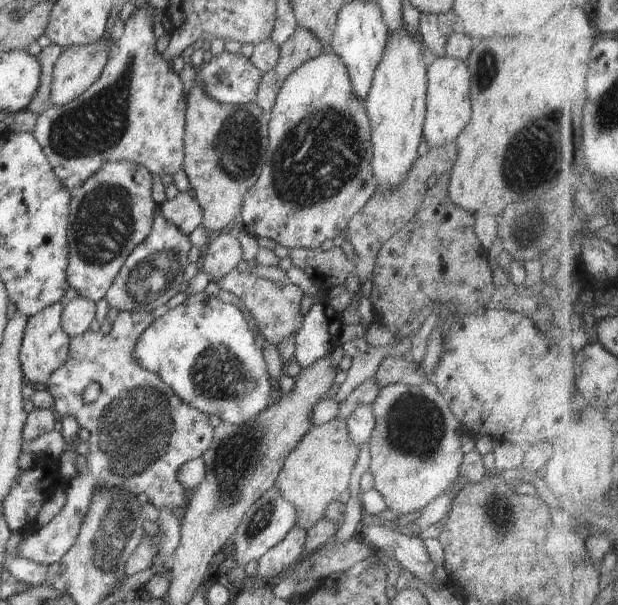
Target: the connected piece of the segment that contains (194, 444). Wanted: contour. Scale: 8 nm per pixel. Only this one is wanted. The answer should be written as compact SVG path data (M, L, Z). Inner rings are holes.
M121 311L118 313L117 317L112 322L112 330L108 334L104 334L102 331L93 332L91 330L85 331L83 334L72 336L69 340L69 350L67 353L67 358L64 360L64 363L60 364L60 367L57 367L50 375L47 381L47 385L45 388L50 392L50 395L54 400L54 409L60 413L61 417L64 416L72 416L77 422L78 425L82 429L86 429L90 434L89 440L89 450L85 455L88 463L88 471L85 473L79 473L73 480L70 480L70 483L65 483L64 490L66 492L66 499L64 507L60 510L60 513L53 517L45 526L34 534L27 534L27 537L23 539L23 542L18 544L16 548L17 555L20 558L24 558L36 563L41 563L47 566L51 566L55 564L57 561L60 561L60 558L75 544L77 535L80 531L80 526L82 523L82 518L84 514L88 511L92 494L98 488L122 488L127 492L131 493L131 497L136 497L140 493L144 493L147 495L148 501L156 506L158 509L160 508L168 508L171 509L176 515L182 516L185 512L185 507L187 506L188 499L188 491L183 487L183 485L177 480L176 474L178 468L187 461L195 460L196 458L201 458L204 455L204 452L210 447L212 443L213 436L213 428L210 426L208 422L208 414L198 411L195 407L184 403L182 399L180 399L173 391L170 389L169 385L166 385L162 379L160 379L157 374L149 372L148 370L143 370L140 366L137 365L135 361L135 357L133 356L133 347L136 343L140 334L149 326L152 325L153 319L155 317L151 314L151 312L147 311ZM92 383L98 383L100 385L100 395L96 397L96 400L85 403L82 399L82 395L84 395L84 389L88 387L88 385L92 385Z

